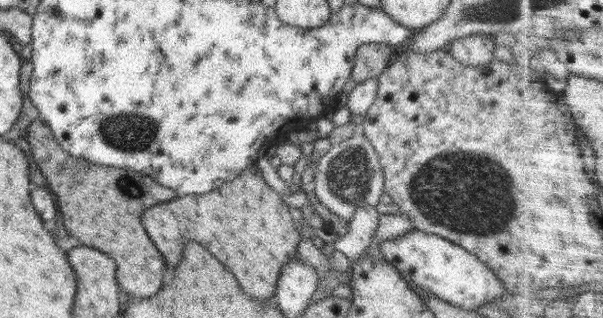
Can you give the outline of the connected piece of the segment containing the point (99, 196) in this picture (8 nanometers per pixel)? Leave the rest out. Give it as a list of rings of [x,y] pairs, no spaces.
[[[39,119],[28,125],[28,142],[34,161],[48,179],[50,191],[56,195],[58,205],[62,205],[58,211],[62,213],[66,231],[78,237],[84,245],[102,249],[116,261],[118,285],[132,298],[157,295],[168,277],[168,271],[164,273],[164,269],[167,269],[166,261],[148,239],[140,215],[154,205],[172,201],[178,197],[177,193],[142,173],[125,168],[106,169],[106,166],[70,156],[56,142],[50,127]]]

